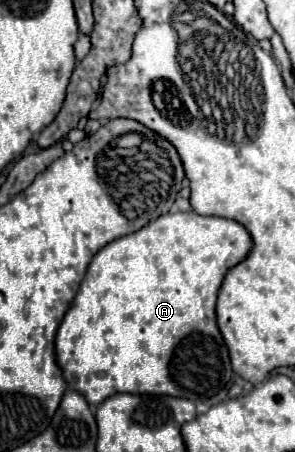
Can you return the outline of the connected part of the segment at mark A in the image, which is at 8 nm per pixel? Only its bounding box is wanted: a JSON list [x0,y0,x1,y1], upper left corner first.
[55,212,251,406]

